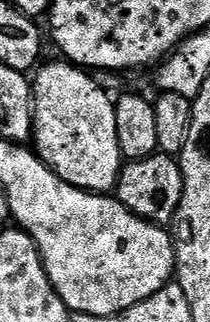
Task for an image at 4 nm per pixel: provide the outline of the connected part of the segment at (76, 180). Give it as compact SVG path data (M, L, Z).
M68 60L60 61L42 65L36 71L37 79L32 79L32 145L37 157L67 184L91 194L109 194L117 189L117 176L123 165L115 136L114 99L105 95L92 73Z

